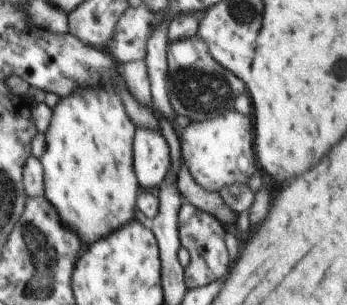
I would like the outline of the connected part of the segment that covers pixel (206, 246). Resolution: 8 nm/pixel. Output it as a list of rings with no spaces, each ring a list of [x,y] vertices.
[[[183,201],[178,212],[177,224],[180,247],[190,256],[189,264],[184,268],[186,289],[204,287],[217,279],[224,279],[232,265],[225,244],[225,225],[186,201]]]

